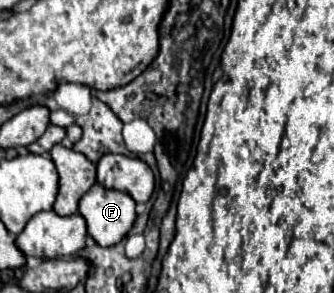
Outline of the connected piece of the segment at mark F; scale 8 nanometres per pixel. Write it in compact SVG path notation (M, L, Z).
M94 184L78 204L80 216L86 220L88 234L100 246L118 244L136 220L136 202L120 190L108 190Z

